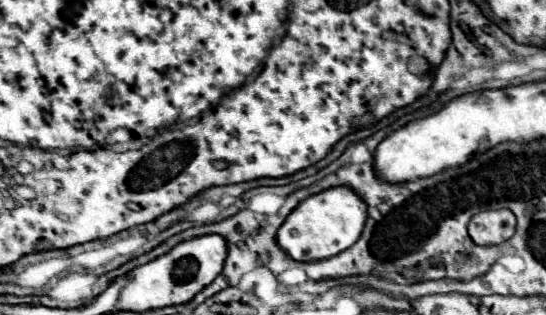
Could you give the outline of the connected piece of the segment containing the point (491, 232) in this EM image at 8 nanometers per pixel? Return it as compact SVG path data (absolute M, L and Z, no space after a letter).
M509 210L479 212L469 222L469 236L479 246L497 246L515 234L515 216Z

